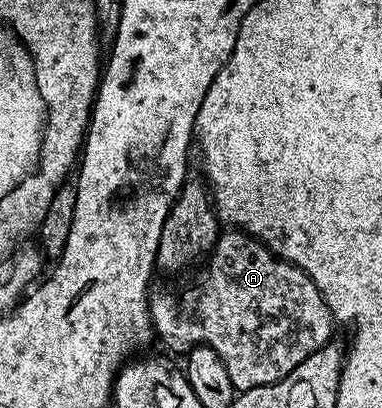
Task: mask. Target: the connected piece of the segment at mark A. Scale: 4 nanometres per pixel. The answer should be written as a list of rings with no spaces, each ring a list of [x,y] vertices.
[[[225,231],[218,236],[217,241],[213,245],[213,249],[209,252],[207,258],[207,266],[209,270],[205,273],[205,282],[197,289],[197,294],[194,297],[189,297],[185,301],[185,306],[181,310],[177,310],[177,297],[173,293],[168,293],[167,290],[161,289],[150,292],[149,294],[149,314],[153,320],[153,332],[169,349],[174,349],[175,352],[184,354],[192,347],[197,345],[205,345],[211,348],[219,355],[223,366],[227,369],[230,375],[231,383],[237,391],[250,389],[251,387],[263,387],[275,383],[279,379],[283,379],[287,375],[291,375],[291,371],[295,371],[295,367],[299,367],[299,363],[303,363],[303,359],[307,359],[307,355],[311,355],[315,351],[319,351],[326,343],[334,336],[333,328],[335,322],[333,312],[327,307],[327,303],[323,299],[323,295],[319,291],[319,287],[315,287],[315,283],[308,277],[299,267],[295,267],[289,261],[285,261],[281,257],[276,257],[269,248],[255,237],[250,237],[249,234],[240,231]]]

